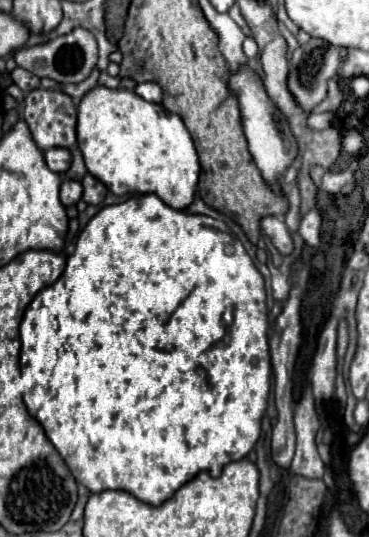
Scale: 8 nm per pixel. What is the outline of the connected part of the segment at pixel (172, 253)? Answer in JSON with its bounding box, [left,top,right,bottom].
[20,194,270,506]

